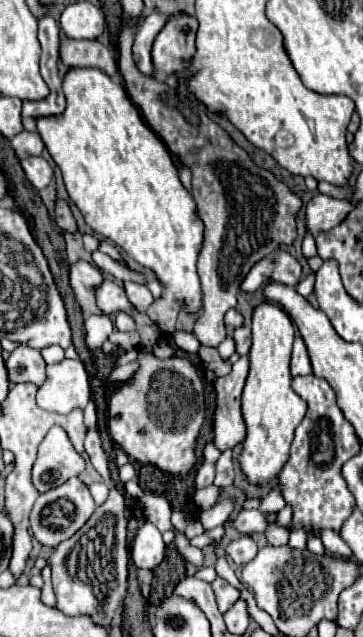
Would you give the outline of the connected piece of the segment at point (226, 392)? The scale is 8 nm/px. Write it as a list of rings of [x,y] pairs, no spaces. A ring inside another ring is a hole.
[[[241,356],[229,376],[217,378],[217,410],[215,410],[215,446],[219,450],[233,448],[245,438],[245,422],[241,416],[241,392],[249,374],[249,356]]]

